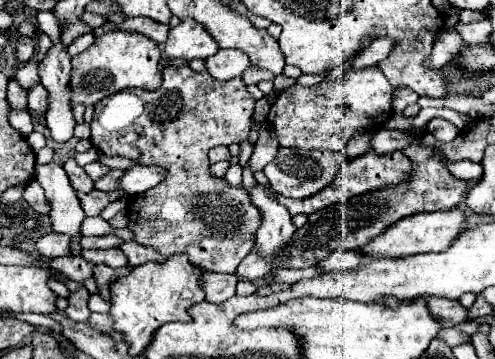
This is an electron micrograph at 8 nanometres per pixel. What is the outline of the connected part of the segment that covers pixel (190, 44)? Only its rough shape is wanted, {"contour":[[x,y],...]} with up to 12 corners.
{"contour":[[192,18],[182,20],[164,46],[164,56],[206,60],[216,40]]}

